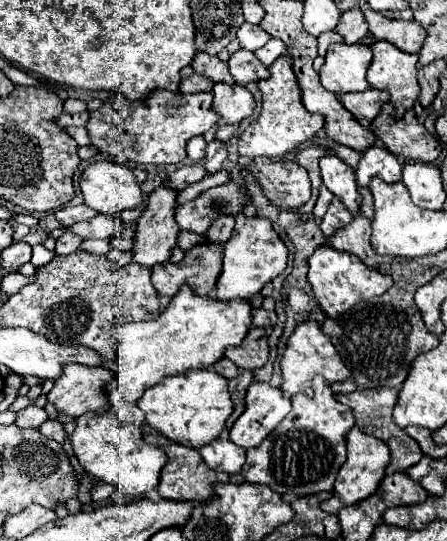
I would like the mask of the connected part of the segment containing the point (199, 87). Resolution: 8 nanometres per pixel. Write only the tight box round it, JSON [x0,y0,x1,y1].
[180,67,212,93]

